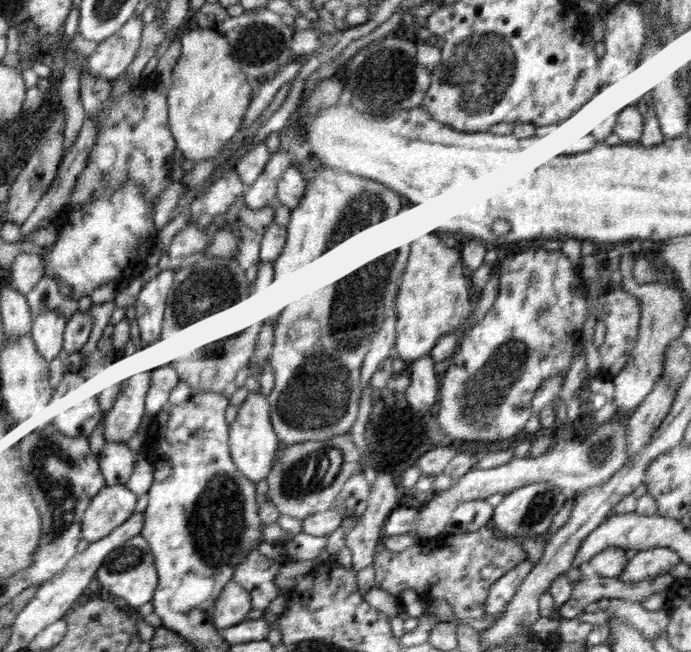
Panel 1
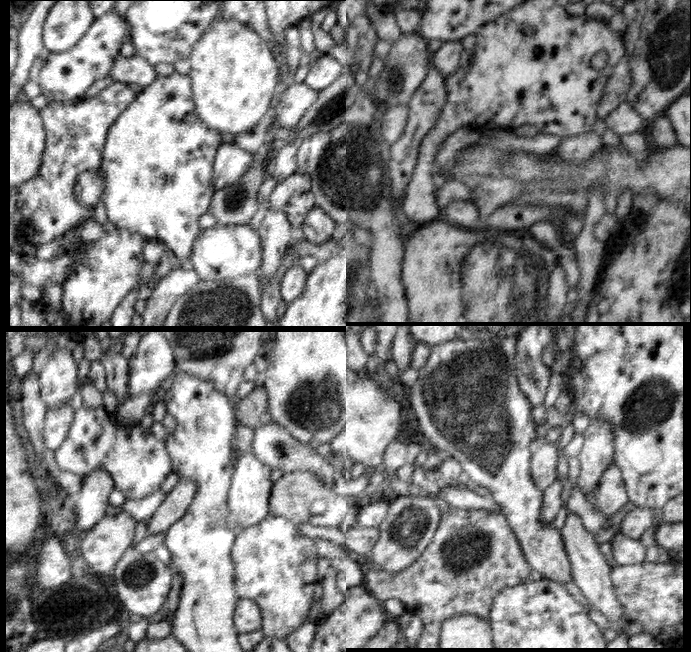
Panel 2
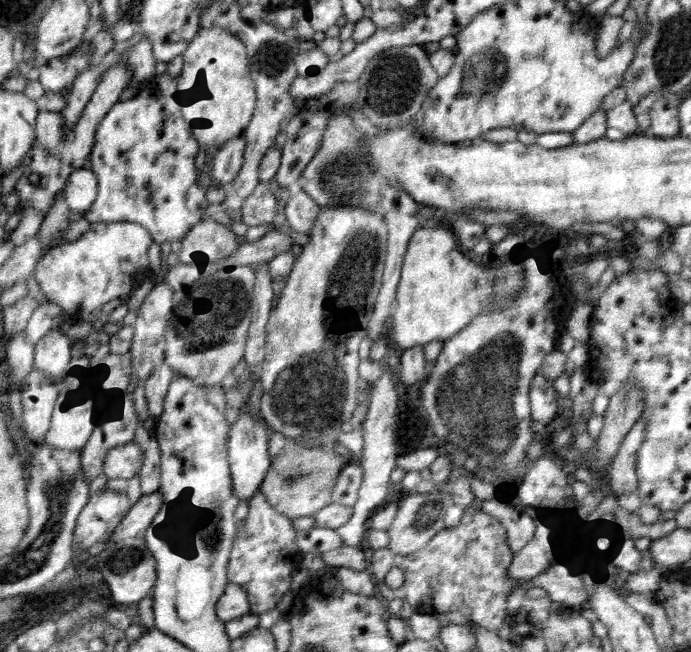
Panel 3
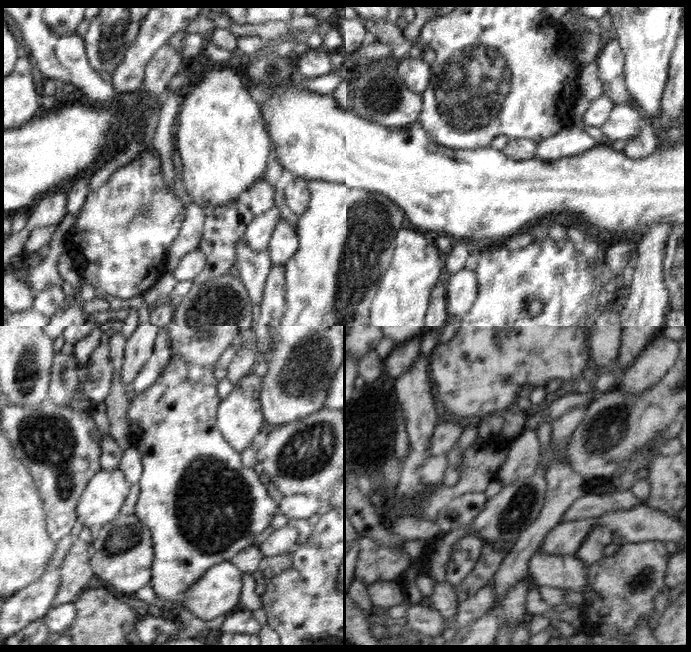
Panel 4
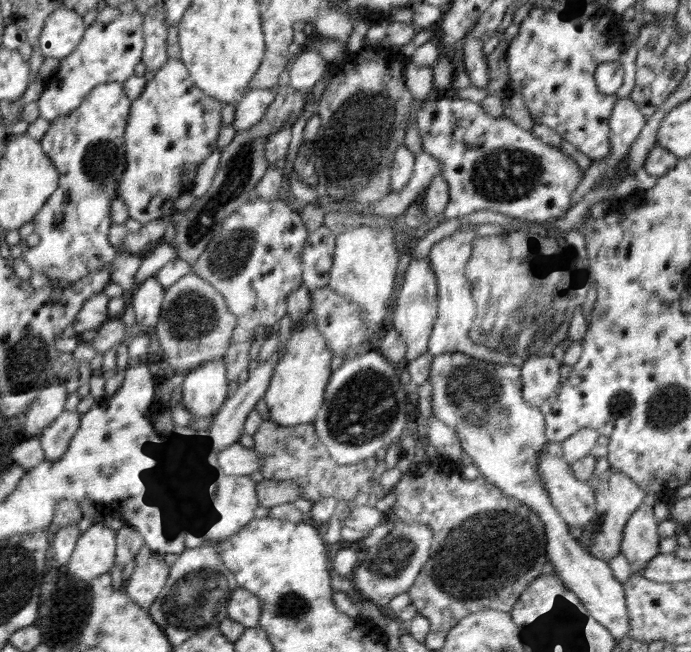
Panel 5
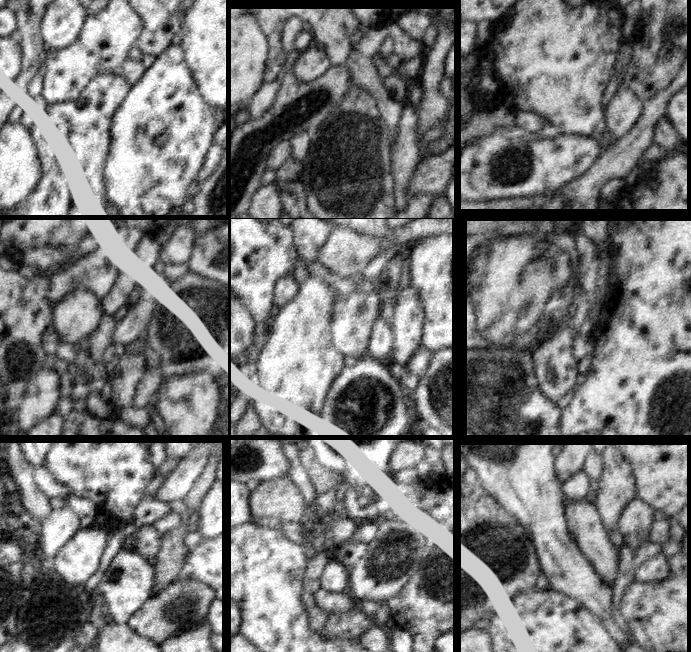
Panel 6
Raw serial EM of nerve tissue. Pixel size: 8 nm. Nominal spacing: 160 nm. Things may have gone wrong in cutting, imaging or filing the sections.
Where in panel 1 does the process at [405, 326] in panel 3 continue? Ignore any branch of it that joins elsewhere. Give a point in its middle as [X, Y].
[434, 298]

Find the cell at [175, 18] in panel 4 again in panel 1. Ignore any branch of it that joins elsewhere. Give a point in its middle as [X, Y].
[113, 56]

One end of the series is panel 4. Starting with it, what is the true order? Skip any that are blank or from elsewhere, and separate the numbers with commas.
4, 1, 3, 2, 6, 5

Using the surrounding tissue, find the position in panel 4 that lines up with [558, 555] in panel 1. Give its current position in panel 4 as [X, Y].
[550, 544]

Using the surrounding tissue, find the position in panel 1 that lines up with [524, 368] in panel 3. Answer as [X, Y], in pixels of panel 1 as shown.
[529, 375]

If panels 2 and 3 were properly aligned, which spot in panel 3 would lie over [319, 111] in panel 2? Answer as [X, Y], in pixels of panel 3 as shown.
[305, 104]

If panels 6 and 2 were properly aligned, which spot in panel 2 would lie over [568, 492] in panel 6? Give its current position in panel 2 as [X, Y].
[554, 484]

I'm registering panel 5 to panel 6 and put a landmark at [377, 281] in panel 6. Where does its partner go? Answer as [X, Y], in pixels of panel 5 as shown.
[385, 281]

